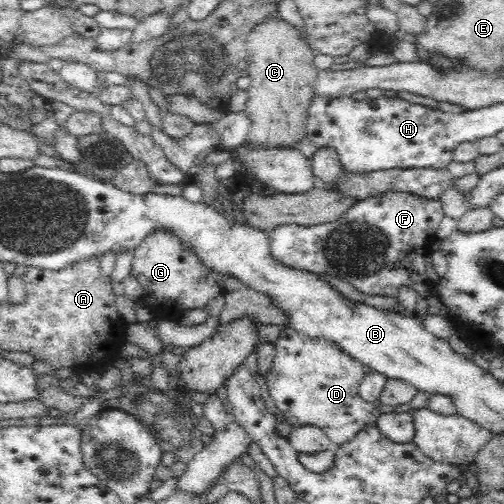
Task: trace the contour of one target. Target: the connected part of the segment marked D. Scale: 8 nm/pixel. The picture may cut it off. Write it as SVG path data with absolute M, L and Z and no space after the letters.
M290 323L281 327L274 344L276 356L263 378L266 390L285 422L293 428L317 426L338 447L354 438L369 422L377 422L381 415L378 403L362 402L357 391L358 383L369 370L345 354L340 345L328 338L308 337Z

